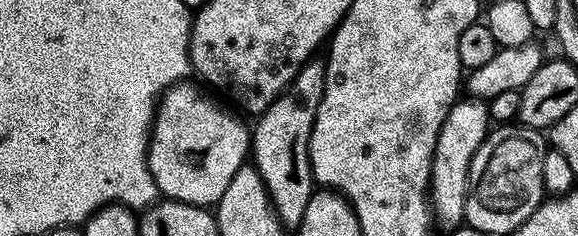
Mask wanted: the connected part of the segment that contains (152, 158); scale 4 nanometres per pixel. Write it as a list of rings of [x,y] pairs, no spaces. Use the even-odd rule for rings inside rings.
[[[183,80],[170,87],[158,99],[158,105],[154,112],[154,120],[150,128],[150,148],[146,151],[146,162],[150,166],[152,176],[158,185],[159,195],[165,196],[167,199],[174,199],[182,201],[184,204],[213,207],[220,200],[220,196],[224,196],[224,188],[228,188],[228,184],[232,184],[232,176],[236,176],[236,172],[247,161],[248,155],[251,153],[250,139],[252,137],[251,131],[246,130],[229,114],[226,110],[221,110],[212,99],[206,94],[201,94],[194,86],[189,86],[189,81]]]

